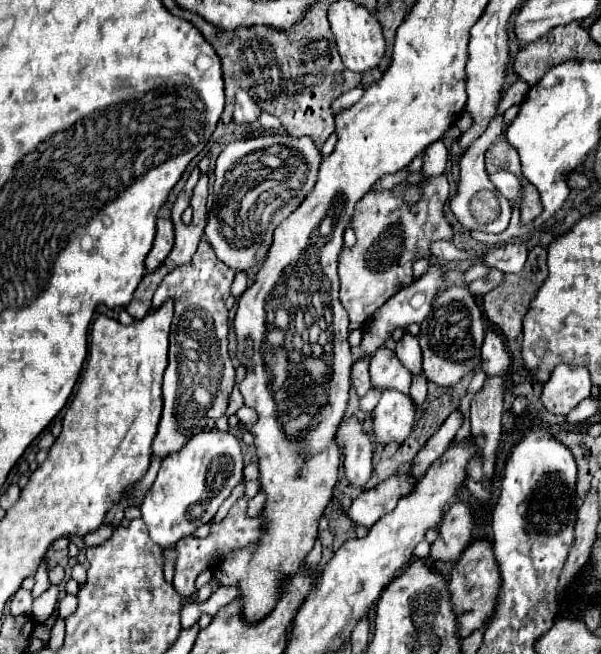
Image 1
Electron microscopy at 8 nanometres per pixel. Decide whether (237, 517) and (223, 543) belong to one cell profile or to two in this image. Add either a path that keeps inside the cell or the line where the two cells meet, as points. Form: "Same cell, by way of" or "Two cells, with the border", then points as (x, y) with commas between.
Same cell, by way of (230, 524)

